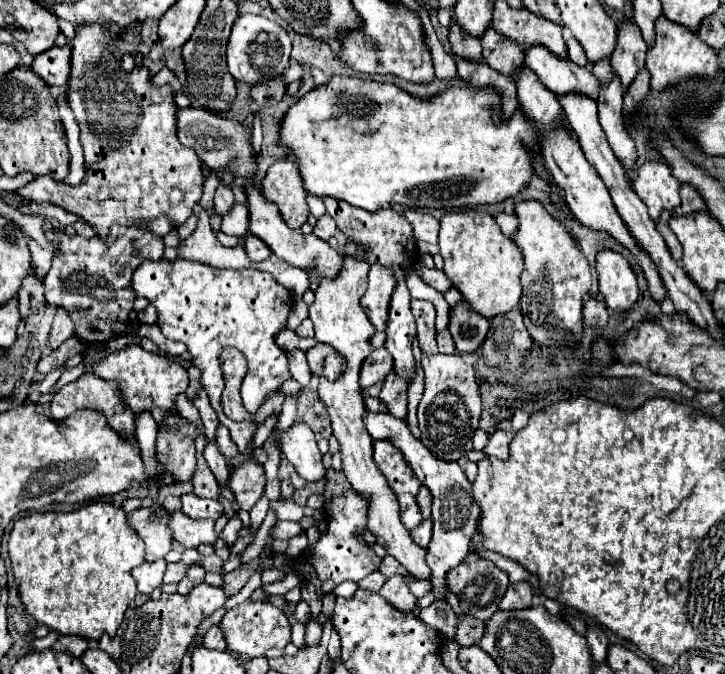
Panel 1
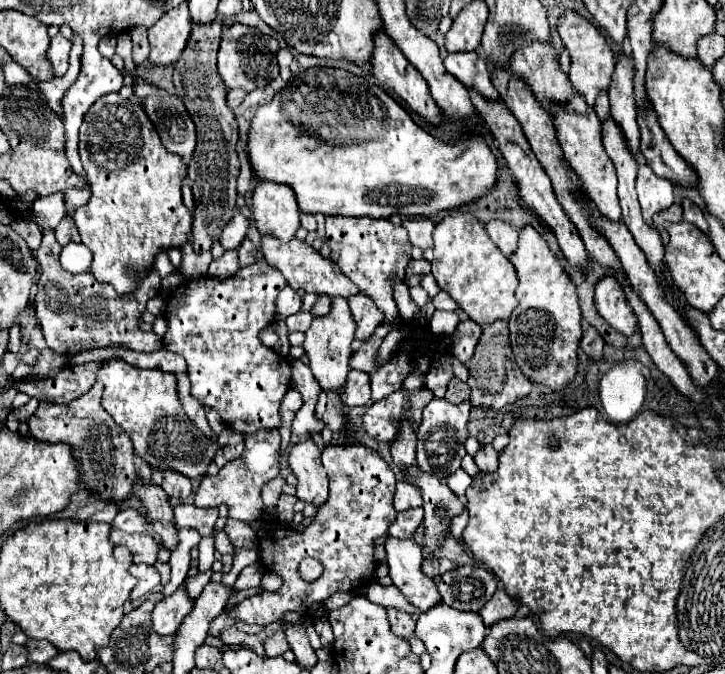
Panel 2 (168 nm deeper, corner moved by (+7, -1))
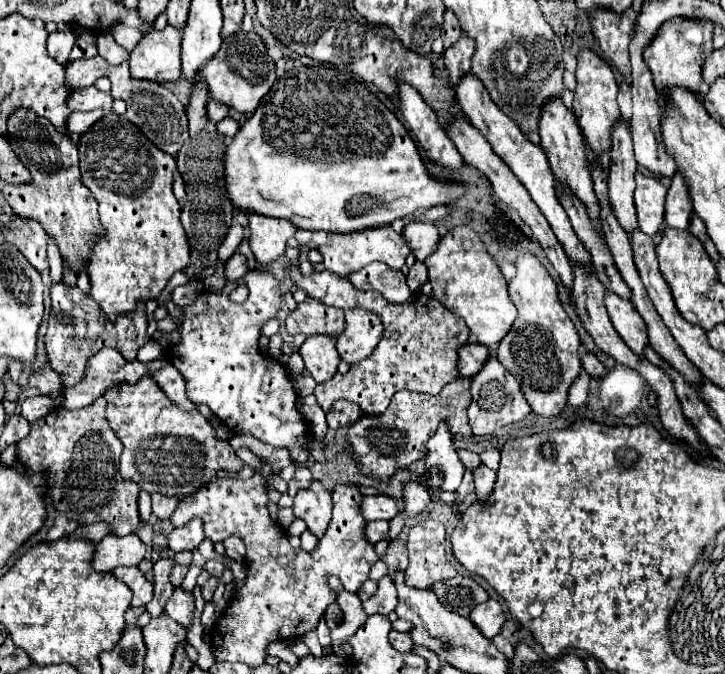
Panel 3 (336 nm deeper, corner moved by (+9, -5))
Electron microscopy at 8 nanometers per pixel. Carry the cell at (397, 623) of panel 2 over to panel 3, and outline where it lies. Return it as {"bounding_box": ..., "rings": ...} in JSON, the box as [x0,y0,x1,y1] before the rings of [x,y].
{"bounding_box":[389,631,413,653],"rings":[[[391,631],[389,633],[389,641],[391,645],[401,651],[401,653],[411,653],[413,649],[413,643],[411,643],[411,637],[407,633],[399,633],[399,631]]]}

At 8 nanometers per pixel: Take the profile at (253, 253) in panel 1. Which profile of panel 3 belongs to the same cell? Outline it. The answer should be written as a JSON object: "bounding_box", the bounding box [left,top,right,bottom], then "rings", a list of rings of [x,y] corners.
{"bounding_box":[225,251,247,281],"rings":[[[237,251],[229,261],[225,261],[225,277],[227,281],[239,281],[245,273],[247,273],[247,259]]]}

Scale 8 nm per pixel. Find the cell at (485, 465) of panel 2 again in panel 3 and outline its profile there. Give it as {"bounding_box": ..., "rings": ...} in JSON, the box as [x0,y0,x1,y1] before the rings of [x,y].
{"bounding_box":[473,465,495,503],"rings":[[[481,465],[473,471],[473,481],[475,481],[475,493],[477,493],[477,501],[485,503],[487,497],[493,491],[495,485],[495,471],[491,471],[489,467]]]}

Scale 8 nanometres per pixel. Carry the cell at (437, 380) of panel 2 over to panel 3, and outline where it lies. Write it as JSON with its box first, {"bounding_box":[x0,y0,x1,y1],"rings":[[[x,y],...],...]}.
{"bounding_box":[287,267,469,415],"rings":[[[289,267],[287,273],[291,275],[293,283],[309,297],[343,311],[365,309],[369,313],[375,313],[383,323],[383,337],[367,359],[351,367],[345,375],[337,373],[331,381],[315,387],[315,397],[323,411],[329,411],[331,403],[337,399],[347,399],[355,401],[367,415],[379,415],[387,409],[391,397],[401,389],[437,395],[447,383],[459,377],[457,351],[469,341],[469,331],[457,315],[451,315],[451,311],[447,311],[433,297],[419,293],[419,297],[411,295],[405,303],[391,303],[377,291],[365,293],[355,289],[345,277],[339,277],[331,271],[321,271],[305,277],[299,267]]]}

